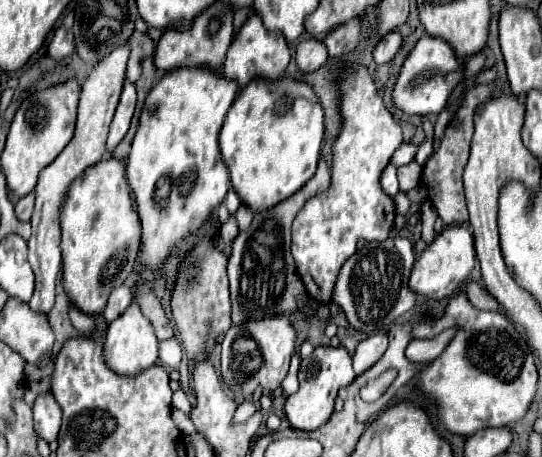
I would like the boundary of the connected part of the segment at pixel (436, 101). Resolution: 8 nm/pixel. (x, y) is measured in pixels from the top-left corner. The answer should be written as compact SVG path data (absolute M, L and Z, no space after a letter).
M422 34L422 38L410 50L410 54L406 56L400 68L398 80L392 90L392 102L396 108L400 108L406 114L420 114L420 116L440 114L446 108L446 100L450 92L460 84L462 76L464 76L464 70L452 46L448 46L446 40L442 38Z

